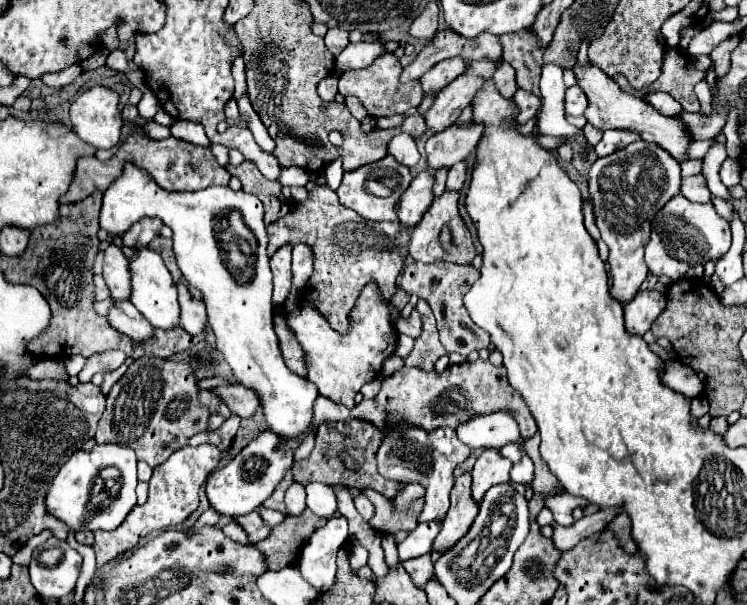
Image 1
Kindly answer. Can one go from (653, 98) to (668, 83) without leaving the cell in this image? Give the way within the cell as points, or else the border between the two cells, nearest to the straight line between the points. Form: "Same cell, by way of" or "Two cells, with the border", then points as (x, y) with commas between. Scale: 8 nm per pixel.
Two cells, with the border (644, 98), (648, 94), (648, 92), (668, 93), (669, 95), (672, 95), (679, 103), (681, 103), (684, 112)

